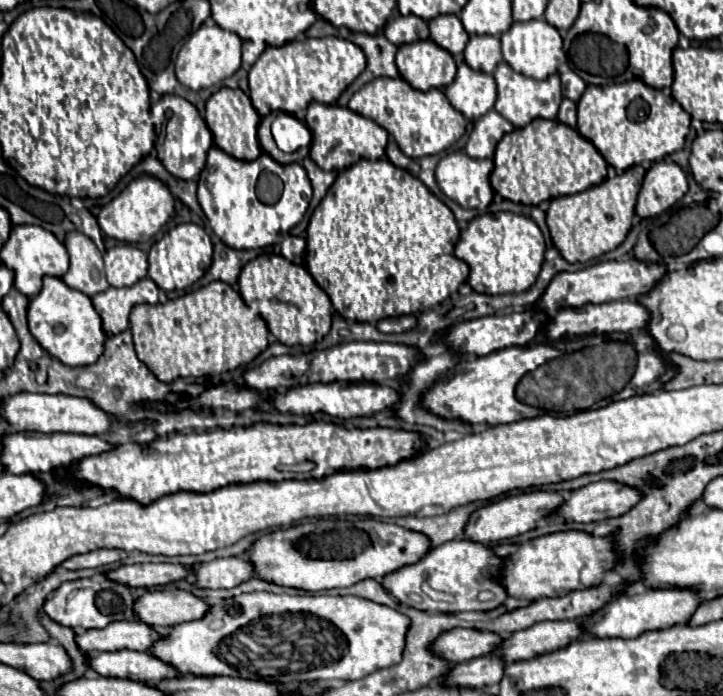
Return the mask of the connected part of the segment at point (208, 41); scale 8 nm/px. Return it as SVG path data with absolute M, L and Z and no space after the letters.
M212 21L200 25L200 29L196 29L190 35L190 39L182 45L182 49L178 53L178 59L176 59L178 81L182 85L198 91L198 89L216 85L226 77L232 77L240 67L240 43L242 43L242 39L236 33L222 29Z

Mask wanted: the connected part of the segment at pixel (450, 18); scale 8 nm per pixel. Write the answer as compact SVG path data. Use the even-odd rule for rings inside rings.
M438 15L430 23L430 39L450 53L460 55L468 43L468 33L458 15Z

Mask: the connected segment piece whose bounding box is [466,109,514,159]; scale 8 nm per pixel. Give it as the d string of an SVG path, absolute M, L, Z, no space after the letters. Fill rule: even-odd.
M490 109L486 115L474 121L474 131L466 143L466 153L474 159L488 159L494 155L496 143L502 139L502 135L510 131L514 131L514 125Z

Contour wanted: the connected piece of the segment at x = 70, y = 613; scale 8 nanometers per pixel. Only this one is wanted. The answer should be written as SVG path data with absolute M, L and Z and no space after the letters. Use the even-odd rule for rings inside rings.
M94 575L90 579L76 579L62 583L52 597L46 599L44 611L48 617L58 621L60 625L72 627L76 633L90 629L104 629L112 621L132 621L136 617L134 603L140 597L140 589L120 585L104 575Z

